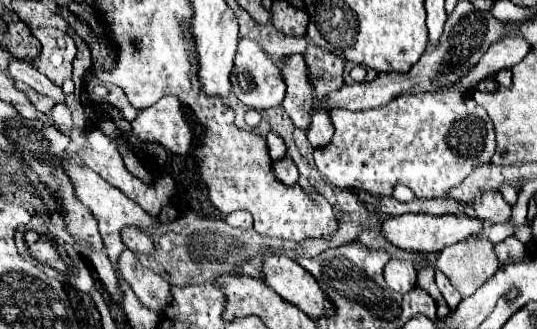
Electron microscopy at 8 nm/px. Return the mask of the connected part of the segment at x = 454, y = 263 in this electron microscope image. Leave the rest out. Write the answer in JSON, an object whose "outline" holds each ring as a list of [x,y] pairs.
{"outline":[[[473,235],[439,251],[435,267],[447,275],[451,285],[467,297],[467,277],[491,277],[497,271],[495,243]]]}

